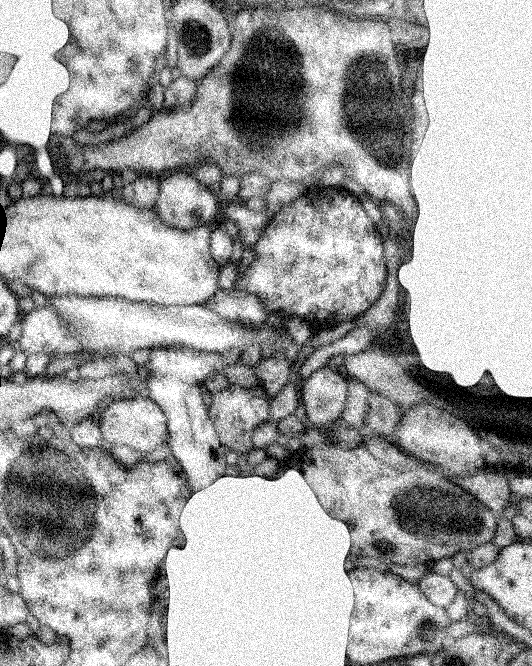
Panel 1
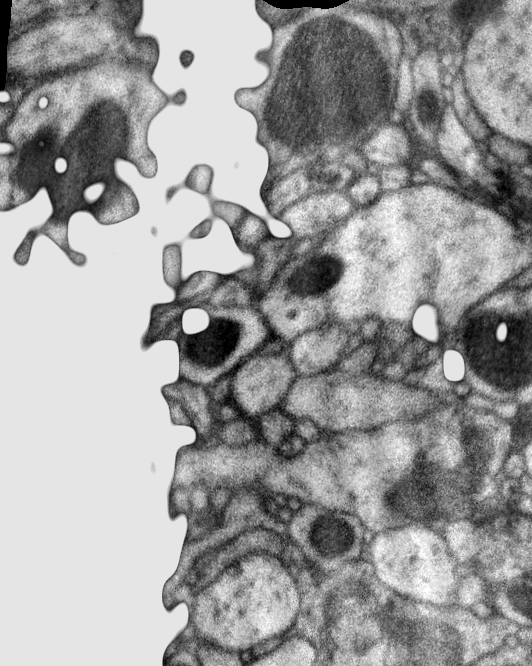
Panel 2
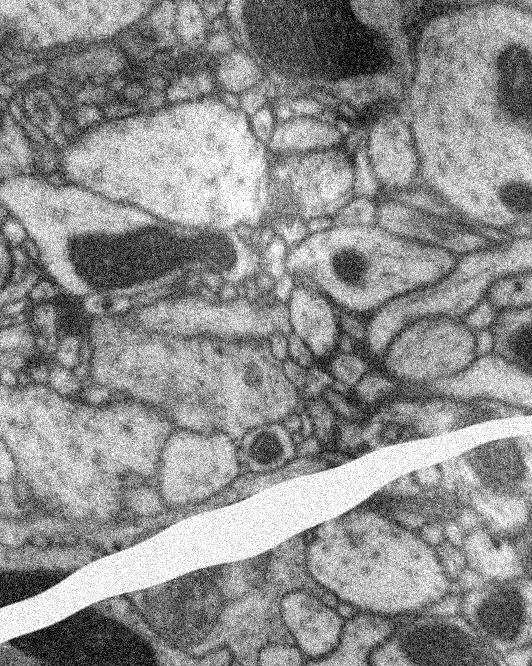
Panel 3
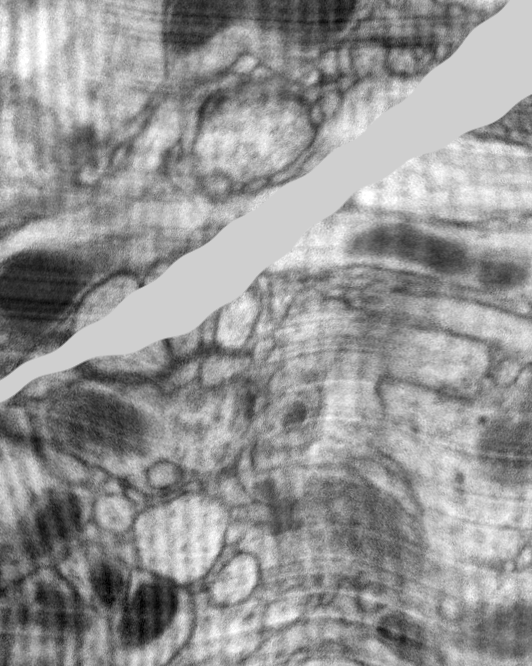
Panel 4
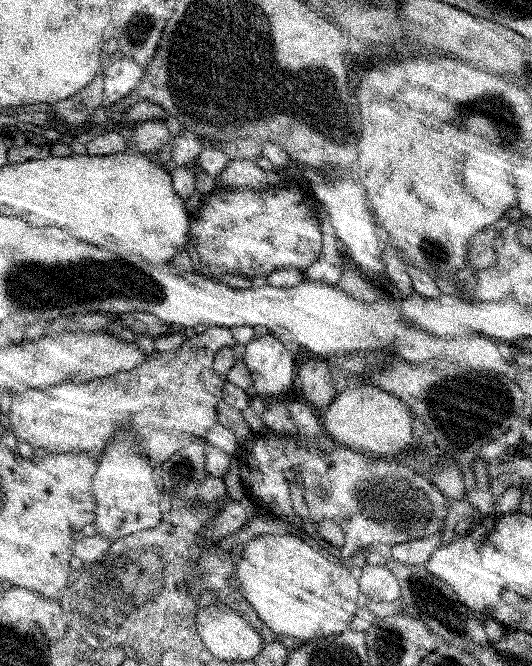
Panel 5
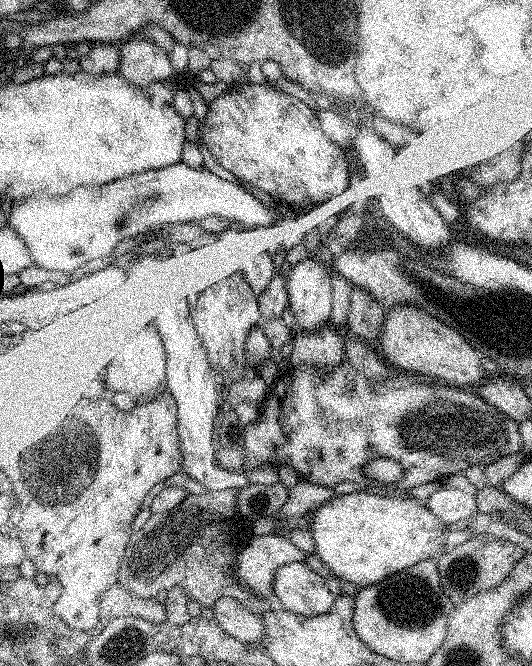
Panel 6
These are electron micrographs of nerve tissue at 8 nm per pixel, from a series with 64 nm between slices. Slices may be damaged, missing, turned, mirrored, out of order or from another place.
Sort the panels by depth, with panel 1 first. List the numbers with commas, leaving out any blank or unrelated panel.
1, 6, 4, 5, 3, 2

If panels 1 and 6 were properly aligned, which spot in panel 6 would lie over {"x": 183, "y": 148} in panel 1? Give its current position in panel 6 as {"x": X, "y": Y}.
{"x": 131, "y": 19}

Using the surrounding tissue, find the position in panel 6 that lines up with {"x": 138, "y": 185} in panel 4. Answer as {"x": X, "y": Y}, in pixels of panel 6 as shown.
{"x": 398, "y": 211}

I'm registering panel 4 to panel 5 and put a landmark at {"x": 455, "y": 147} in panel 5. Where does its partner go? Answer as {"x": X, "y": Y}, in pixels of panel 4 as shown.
{"x": 71, "y": 24}

